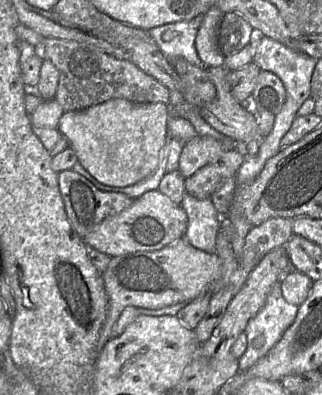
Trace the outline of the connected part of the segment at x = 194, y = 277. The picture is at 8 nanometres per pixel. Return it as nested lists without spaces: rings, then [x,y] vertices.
[[[184,237],[154,251],[138,251],[111,257],[101,274],[108,297],[107,315],[96,344],[96,359],[110,339],[114,323],[127,306],[160,309],[181,302],[191,302],[209,293],[221,273],[221,260],[217,253],[207,253],[190,245]]]

